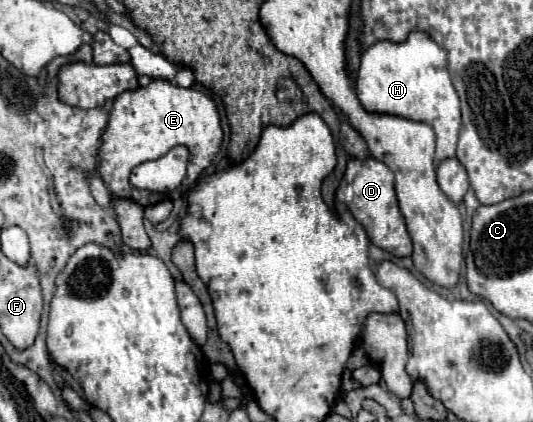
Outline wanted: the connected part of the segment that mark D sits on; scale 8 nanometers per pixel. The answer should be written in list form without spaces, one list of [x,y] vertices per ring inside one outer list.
[[[373,157],[369,159],[349,159],[345,175],[337,187],[337,199],[347,203],[351,215],[365,227],[373,245],[397,255],[409,257],[411,255],[411,237],[405,229],[405,219],[399,211],[395,189],[393,189],[393,173],[391,169]]]

